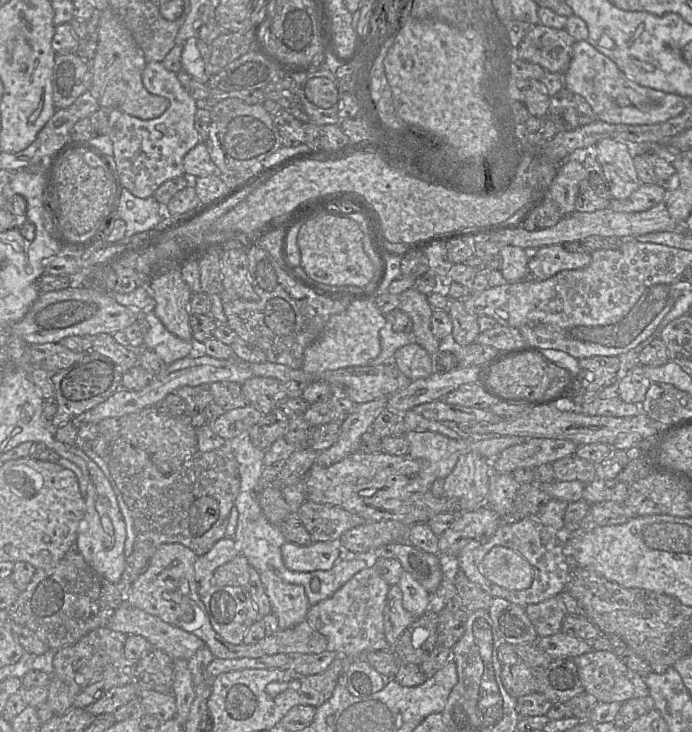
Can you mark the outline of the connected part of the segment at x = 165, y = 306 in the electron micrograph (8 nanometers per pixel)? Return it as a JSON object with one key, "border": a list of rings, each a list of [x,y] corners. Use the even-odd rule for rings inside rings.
{"border":[[[181,270],[159,277],[150,287],[155,295],[155,315],[172,334],[192,341],[189,303],[193,293],[183,280]]]}

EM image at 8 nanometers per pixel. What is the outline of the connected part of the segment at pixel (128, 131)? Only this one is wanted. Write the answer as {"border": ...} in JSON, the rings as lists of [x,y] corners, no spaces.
{"border":[[[149,62],[142,73],[146,90],[169,101],[165,113],[152,120],[141,120],[121,112],[109,111],[109,133],[113,144],[113,160],[123,188],[145,199],[153,196],[165,181],[185,174],[183,159],[188,151],[200,143],[195,129],[197,101],[184,89],[177,74],[167,70],[161,62]]]}

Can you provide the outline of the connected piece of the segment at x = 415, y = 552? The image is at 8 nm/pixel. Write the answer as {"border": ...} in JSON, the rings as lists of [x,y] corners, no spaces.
{"border":[[[409,542],[381,546],[372,553],[375,557],[395,558],[427,592],[432,594],[442,581],[442,570],[437,555],[416,548]]]}

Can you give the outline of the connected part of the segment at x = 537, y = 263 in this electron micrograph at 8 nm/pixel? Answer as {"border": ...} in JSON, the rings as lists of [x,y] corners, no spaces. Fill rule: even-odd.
{"border":[[[559,244],[544,246],[529,252],[530,277],[536,280],[549,279],[562,270],[585,268],[592,260],[590,254],[568,252]]]}

